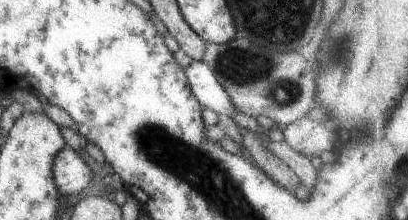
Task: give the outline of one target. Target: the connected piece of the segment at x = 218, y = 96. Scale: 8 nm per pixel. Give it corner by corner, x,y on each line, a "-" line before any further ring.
193,60
185,69
185,74
193,96
204,108
207,107
214,113
230,117
232,113
239,111
220,85
213,69
204,60

